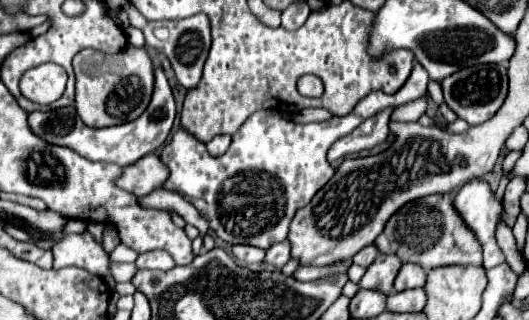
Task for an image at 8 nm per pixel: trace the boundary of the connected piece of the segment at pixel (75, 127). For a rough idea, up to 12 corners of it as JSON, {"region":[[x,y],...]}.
{"region":[[156,69],[130,123],[94,129],[72,105],[28,115],[48,143],[90,161],[136,163],[168,139],[174,95]]}

